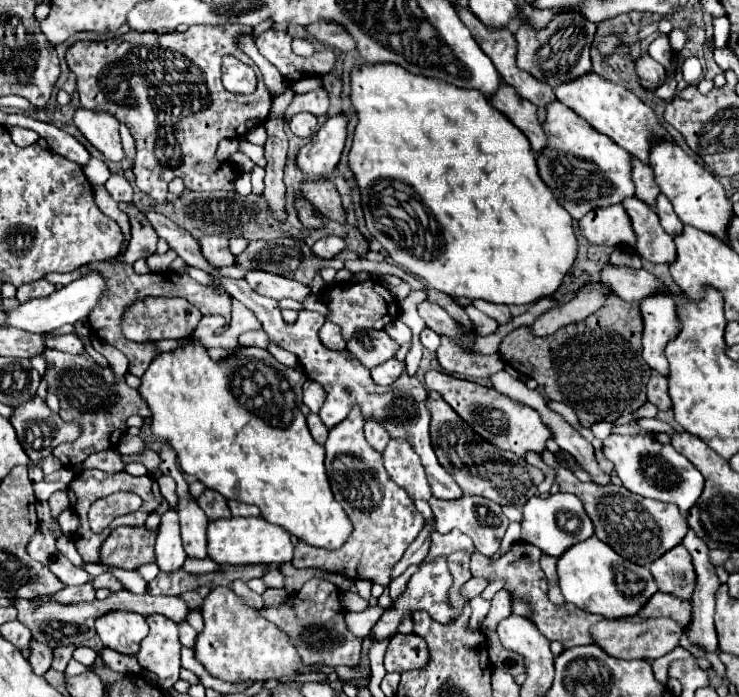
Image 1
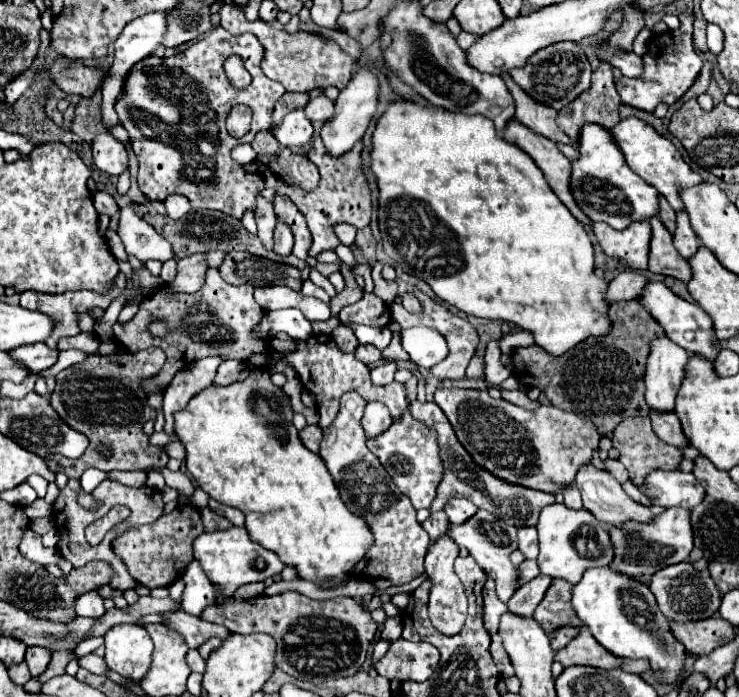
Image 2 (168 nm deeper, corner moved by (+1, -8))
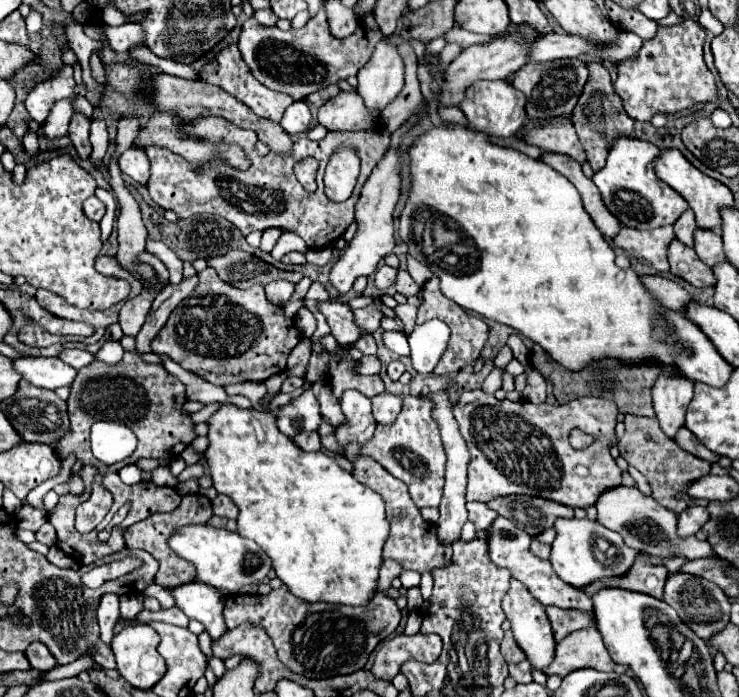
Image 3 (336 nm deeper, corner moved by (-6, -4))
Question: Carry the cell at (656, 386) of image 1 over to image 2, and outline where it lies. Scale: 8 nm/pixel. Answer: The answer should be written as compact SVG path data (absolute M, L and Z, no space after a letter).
M650 412L650 420L652 420L652 428L654 432L672 446L686 446L688 440L682 434L682 426L680 420L674 412Z

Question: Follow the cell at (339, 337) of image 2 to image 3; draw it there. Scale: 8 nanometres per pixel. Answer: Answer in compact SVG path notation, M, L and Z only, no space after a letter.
M369 304L365 308L359 308L359 310L353 310L355 314L355 320L359 322L357 326L367 334L367 332L373 332L379 328L379 322L383 318L383 312L377 304Z

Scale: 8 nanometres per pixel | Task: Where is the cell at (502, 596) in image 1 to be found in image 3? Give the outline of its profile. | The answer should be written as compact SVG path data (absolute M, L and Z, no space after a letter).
M637 560L627 576L603 578L581 590L588 596L592 596L603 587L618 587L635 592L643 592L643 594L651 594L653 598L663 600L663 586L667 582L667 576L669 576L669 570L665 566L643 564L643 560Z

